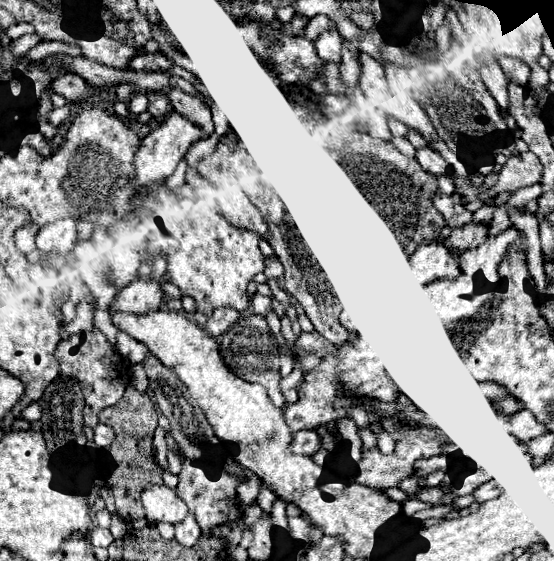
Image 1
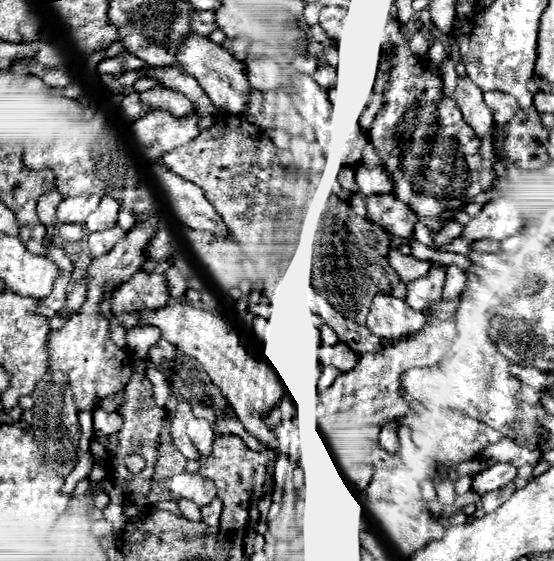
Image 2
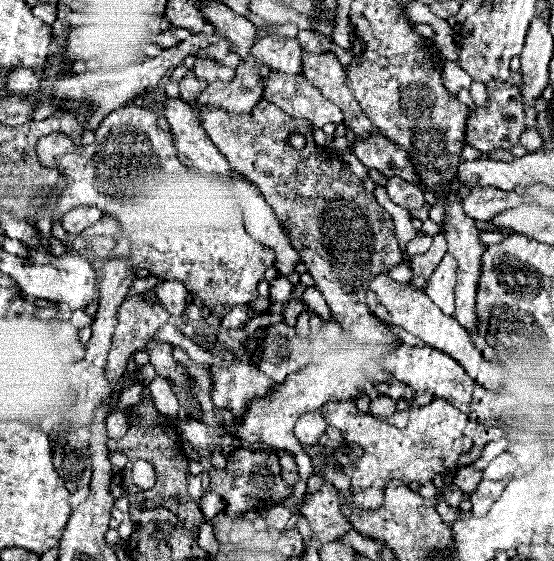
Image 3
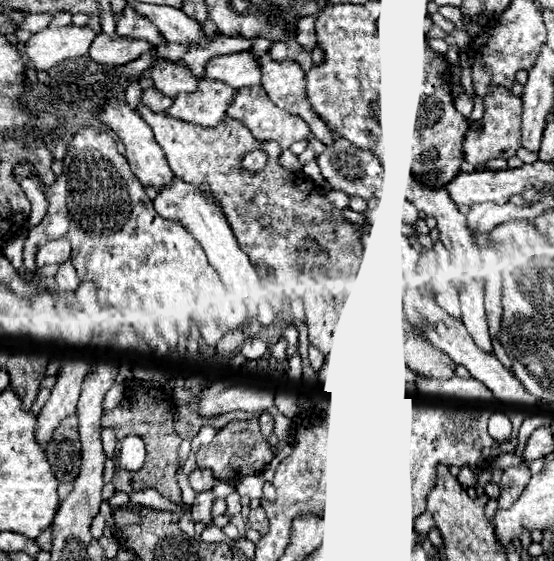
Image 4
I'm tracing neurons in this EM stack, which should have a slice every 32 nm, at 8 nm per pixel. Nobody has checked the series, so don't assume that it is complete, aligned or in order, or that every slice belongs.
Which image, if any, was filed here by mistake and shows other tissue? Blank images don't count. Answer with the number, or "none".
none

